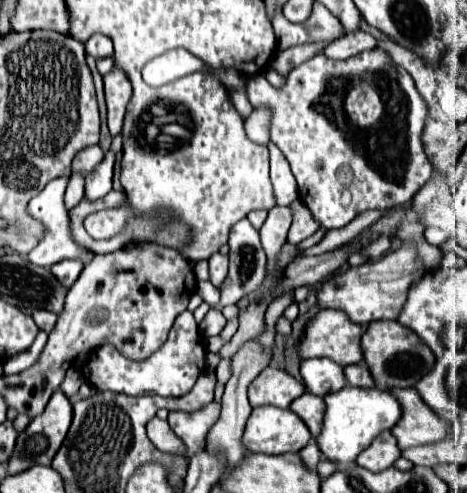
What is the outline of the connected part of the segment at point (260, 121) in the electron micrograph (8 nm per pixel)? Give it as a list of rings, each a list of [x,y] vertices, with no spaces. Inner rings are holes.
[[[254,110],[252,116],[246,120],[244,128],[246,128],[246,136],[252,142],[262,144],[262,146],[270,142],[270,134],[266,130],[266,110]]]

